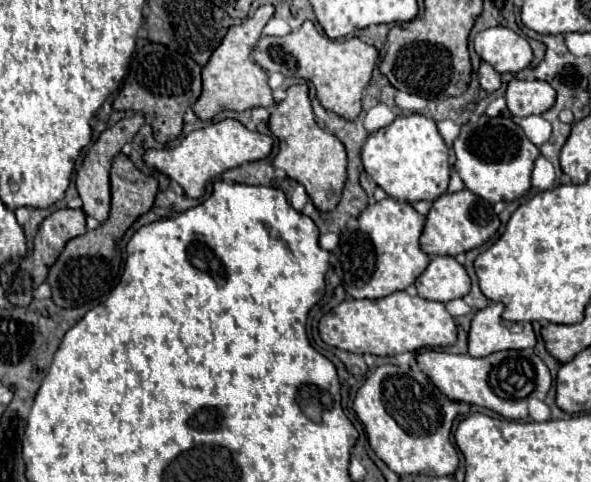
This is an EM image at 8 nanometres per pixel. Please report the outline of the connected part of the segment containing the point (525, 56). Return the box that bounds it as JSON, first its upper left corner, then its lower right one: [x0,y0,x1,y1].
[473,26,533,74]

